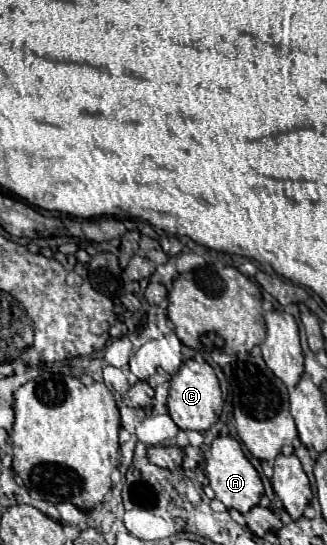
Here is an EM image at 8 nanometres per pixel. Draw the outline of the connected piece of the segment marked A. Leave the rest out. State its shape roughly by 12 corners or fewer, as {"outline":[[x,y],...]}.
{"outline":[[225,435],[207,451],[215,497],[249,513],[263,497],[259,473]]}

